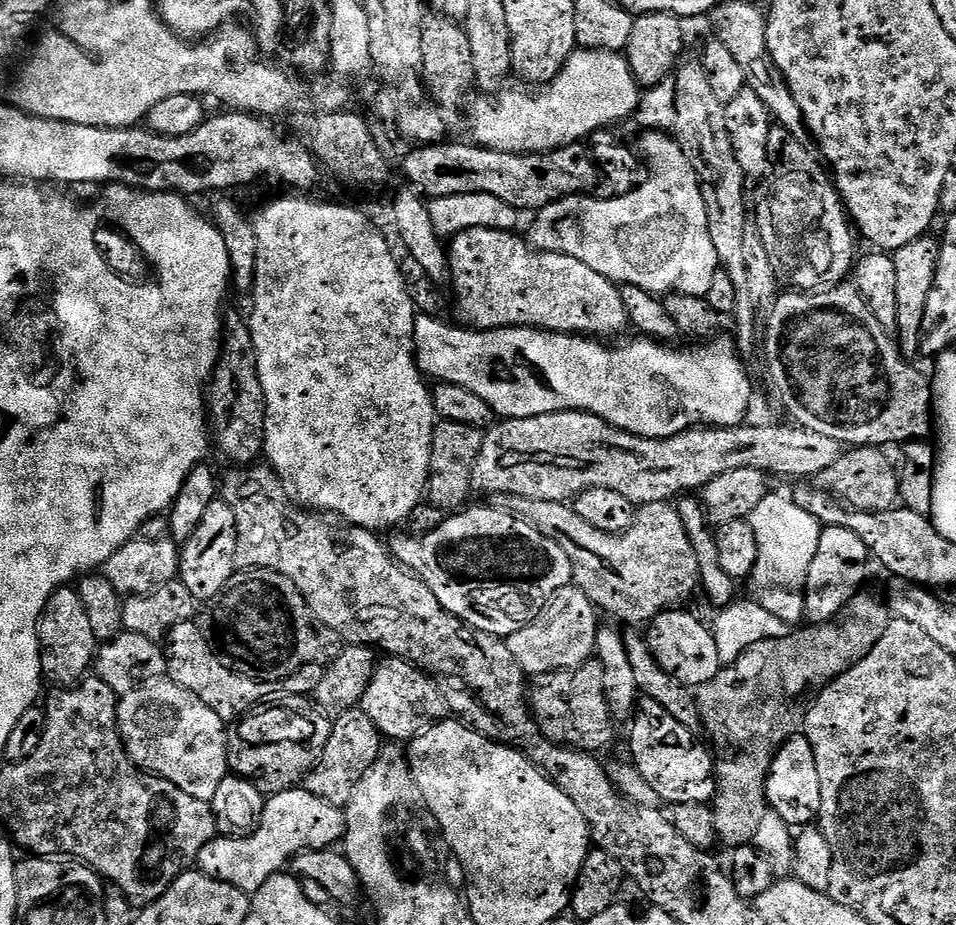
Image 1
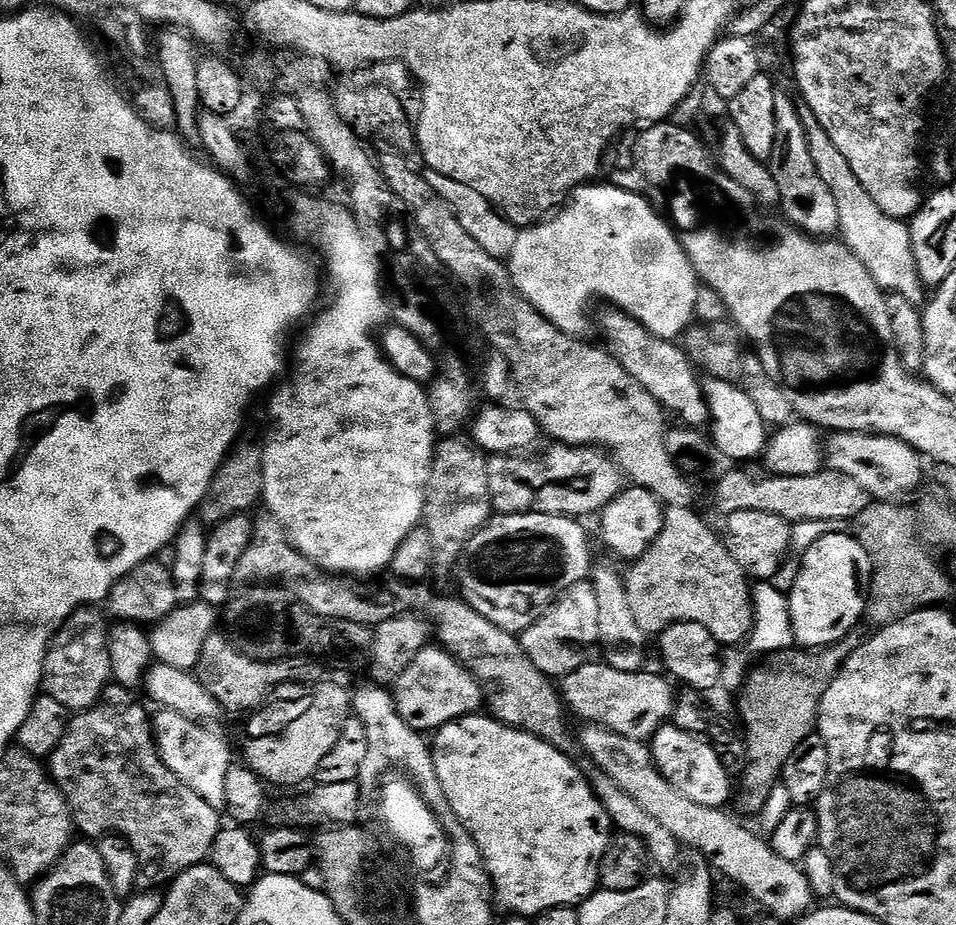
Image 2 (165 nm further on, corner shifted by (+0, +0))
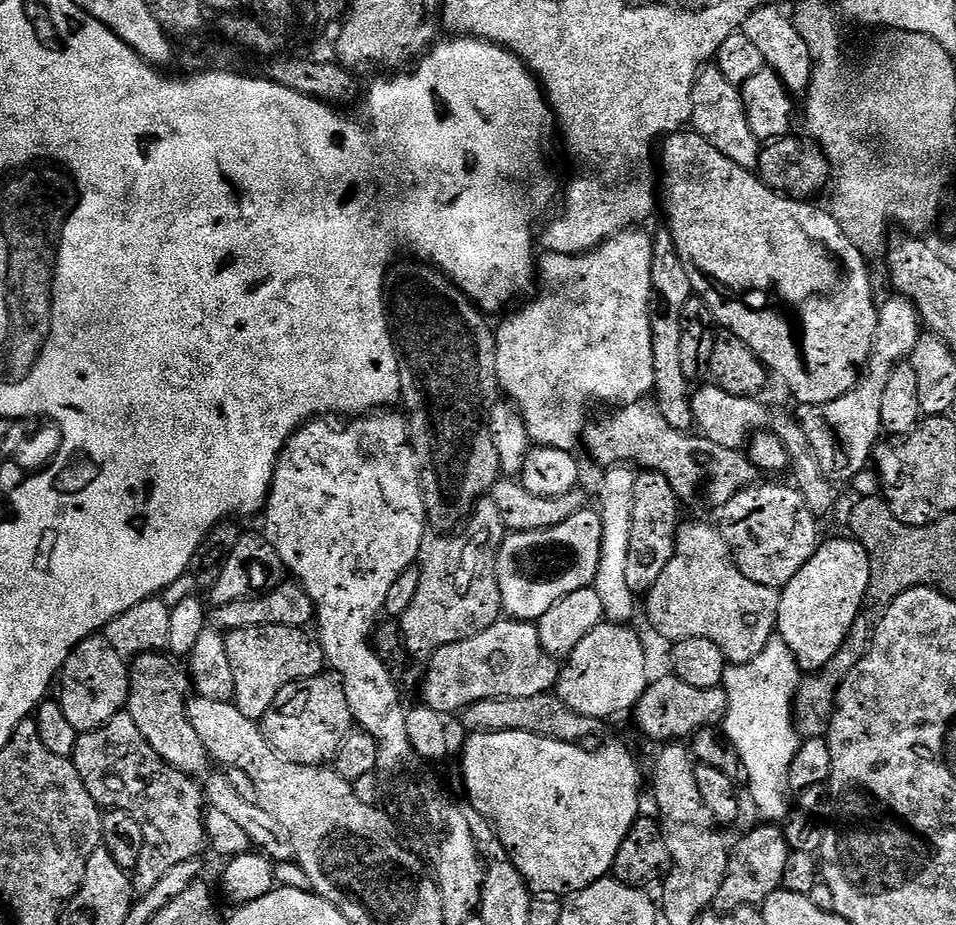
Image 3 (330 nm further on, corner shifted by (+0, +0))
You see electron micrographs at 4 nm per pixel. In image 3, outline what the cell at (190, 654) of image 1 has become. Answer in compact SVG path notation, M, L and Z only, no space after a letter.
M260 625L229 631L224 637L226 654L230 654L230 670L234 670L234 701L246 718L259 722L274 706L274 698L295 680L319 676L325 671L324 648L307 627Z

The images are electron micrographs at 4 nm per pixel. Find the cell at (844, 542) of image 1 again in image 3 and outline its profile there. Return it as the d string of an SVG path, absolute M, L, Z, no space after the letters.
M847 539L828 540L825 544L823 541L810 562L806 562L806 566L779 589L776 632L779 639L790 646L801 669L808 674L819 672L834 654L838 654L868 596L870 558L859 540Z

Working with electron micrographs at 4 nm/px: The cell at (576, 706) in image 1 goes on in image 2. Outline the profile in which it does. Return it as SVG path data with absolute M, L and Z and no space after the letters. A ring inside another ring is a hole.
M589 662L562 680L562 699L565 709L580 722L599 724L622 738L651 741L661 724L671 721L677 693L667 675L655 676L649 670L619 672L606 662ZM564 684L564 688L563 688ZM573 712L573 713L572 713Z

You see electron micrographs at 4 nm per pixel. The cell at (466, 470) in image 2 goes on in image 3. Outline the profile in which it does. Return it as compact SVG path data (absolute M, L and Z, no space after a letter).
M490 498L478 501L460 531L436 534L440 536L428 534L422 542L418 557L418 590L414 602L410 602L398 620L409 657L431 658L442 646L466 642L474 638L474 634L482 634L482 630L494 626L504 612L496 577L496 557L506 529L498 506Z

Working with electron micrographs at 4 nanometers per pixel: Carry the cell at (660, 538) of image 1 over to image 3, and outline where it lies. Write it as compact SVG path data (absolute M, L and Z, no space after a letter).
M684 522L676 532L674 558L670 558L670 566L662 570L658 582L654 582L652 589L646 593L646 600L648 620L662 639L679 642L690 638L710 638L710 642L714 642L714 646L722 650L729 665L734 665L758 658L758 654L762 654L762 650L766 650L766 646L774 638L780 593L777 589L767 588L758 582L750 582L750 578L746 578L746 574L738 570L730 546L715 523Z

